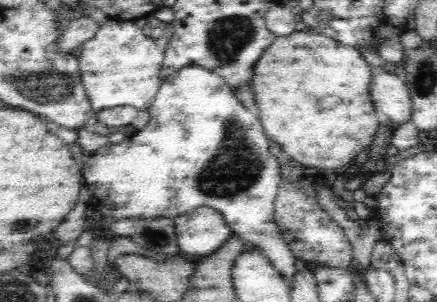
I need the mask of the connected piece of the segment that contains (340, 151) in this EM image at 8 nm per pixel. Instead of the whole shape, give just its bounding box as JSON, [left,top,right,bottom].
[252,30,381,170]

